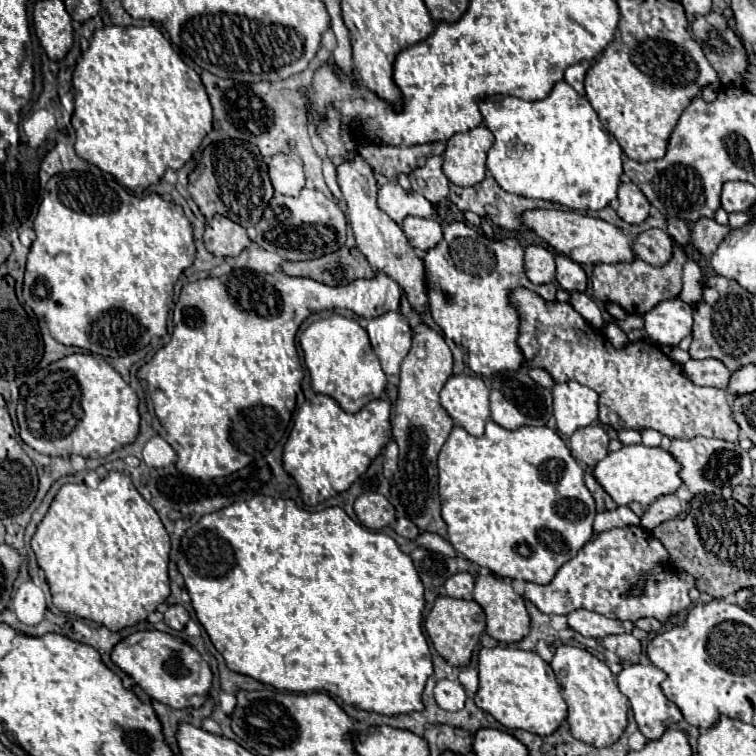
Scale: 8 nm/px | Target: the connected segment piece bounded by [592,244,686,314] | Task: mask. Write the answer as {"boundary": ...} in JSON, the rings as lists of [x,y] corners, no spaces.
{"boundary":[[[674,244],[674,258],[666,266],[650,266],[648,262],[636,258],[632,262],[616,264],[596,264],[592,274],[594,296],[600,302],[614,302],[622,306],[628,314],[646,314],[664,300],[676,298],[682,290],[682,266],[686,262],[686,252],[682,246]]]}

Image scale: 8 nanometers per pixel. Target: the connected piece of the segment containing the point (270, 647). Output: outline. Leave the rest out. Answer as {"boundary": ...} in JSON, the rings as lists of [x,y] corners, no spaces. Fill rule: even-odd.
{"boundary":[[[256,494],[246,502],[234,502],[234,506],[226,506],[214,514],[202,516],[186,534],[182,536],[180,544],[180,560],[178,570],[184,576],[184,584],[192,606],[196,612],[198,622],[208,632],[214,648],[224,656],[226,666],[234,672],[252,676],[258,682],[270,684],[278,690],[288,692],[328,692],[334,698],[340,698],[348,706],[356,706],[368,712],[378,712],[386,716],[394,714],[408,714],[414,710],[422,710],[422,690],[432,676],[432,656],[428,650],[426,636],[422,632],[422,610],[424,610],[424,586],[418,578],[418,572],[412,564],[412,558],[404,554],[398,544],[384,532],[370,530],[334,506],[320,512],[308,512],[296,506],[294,500],[272,498]]]}

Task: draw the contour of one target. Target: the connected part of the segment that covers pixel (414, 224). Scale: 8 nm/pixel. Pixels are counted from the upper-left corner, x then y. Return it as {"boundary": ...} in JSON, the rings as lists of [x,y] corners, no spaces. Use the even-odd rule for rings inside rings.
{"boundary":[[[408,216],[402,224],[402,230],[404,230],[410,246],[420,252],[434,248],[442,240],[442,228],[440,228],[438,220],[434,220],[434,218]]]}

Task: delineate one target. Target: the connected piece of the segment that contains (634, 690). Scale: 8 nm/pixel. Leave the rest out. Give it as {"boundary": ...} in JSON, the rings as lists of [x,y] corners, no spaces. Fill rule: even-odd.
{"boundary":[[[630,664],[630,666],[626,666],[626,668],[616,676],[620,692],[622,692],[624,696],[628,696],[628,700],[630,700],[630,706],[632,706],[634,720],[636,720],[636,724],[638,724],[638,730],[640,730],[648,740],[660,738],[668,726],[678,724],[678,722],[682,720],[680,708],[678,708],[674,702],[670,702],[670,700],[664,696],[662,688],[660,688],[660,682],[662,682],[664,678],[666,678],[666,674],[664,674],[660,668],[652,666],[652,664],[648,664],[648,666]]]}

